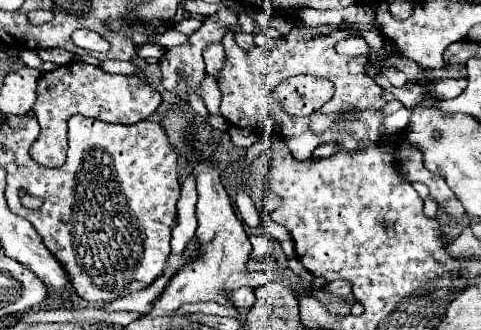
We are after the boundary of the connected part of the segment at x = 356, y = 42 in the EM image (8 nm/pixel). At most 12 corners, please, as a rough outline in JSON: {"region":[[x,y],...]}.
{"region":[[348,37],[338,45],[340,53],[346,55],[368,55],[364,39]]}

